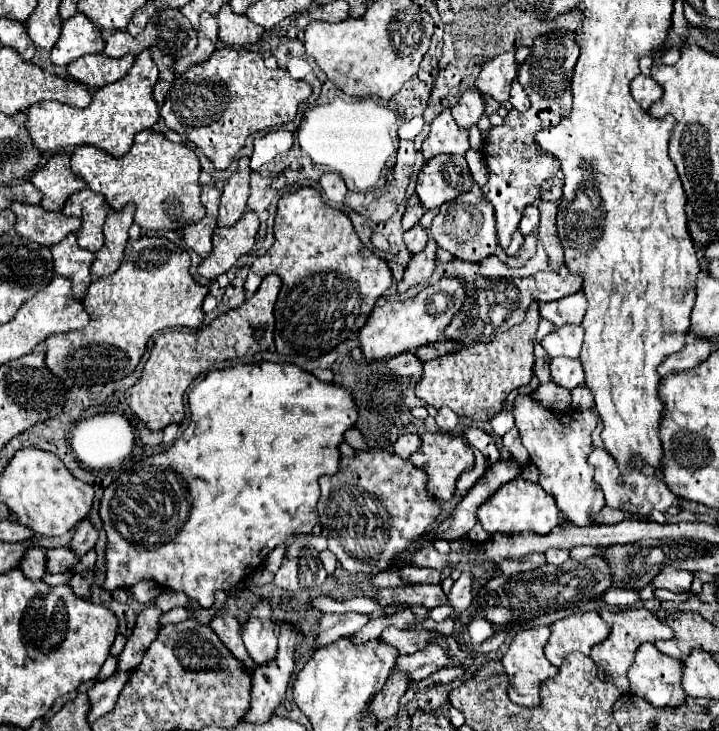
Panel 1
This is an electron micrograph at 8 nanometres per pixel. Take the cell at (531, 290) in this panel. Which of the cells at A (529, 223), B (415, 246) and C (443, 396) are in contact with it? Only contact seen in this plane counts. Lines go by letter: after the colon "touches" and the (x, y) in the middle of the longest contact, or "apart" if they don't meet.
A: apart
B: apart
C: touches (531, 303)

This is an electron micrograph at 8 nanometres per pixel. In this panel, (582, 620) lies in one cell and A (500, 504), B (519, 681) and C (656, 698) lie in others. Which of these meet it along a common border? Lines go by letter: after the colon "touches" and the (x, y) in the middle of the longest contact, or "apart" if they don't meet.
A: apart
B: touches (544, 650)
C: apart

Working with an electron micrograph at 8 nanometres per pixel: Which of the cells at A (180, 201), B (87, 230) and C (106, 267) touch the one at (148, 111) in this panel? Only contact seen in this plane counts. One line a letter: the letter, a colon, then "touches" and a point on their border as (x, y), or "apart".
A: touches (110, 153)
B: apart
C: apart

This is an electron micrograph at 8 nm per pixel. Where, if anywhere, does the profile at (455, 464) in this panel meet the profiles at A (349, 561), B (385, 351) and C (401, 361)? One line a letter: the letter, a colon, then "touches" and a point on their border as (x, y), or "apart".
A: touches (427, 478)
B: apart
C: apart

